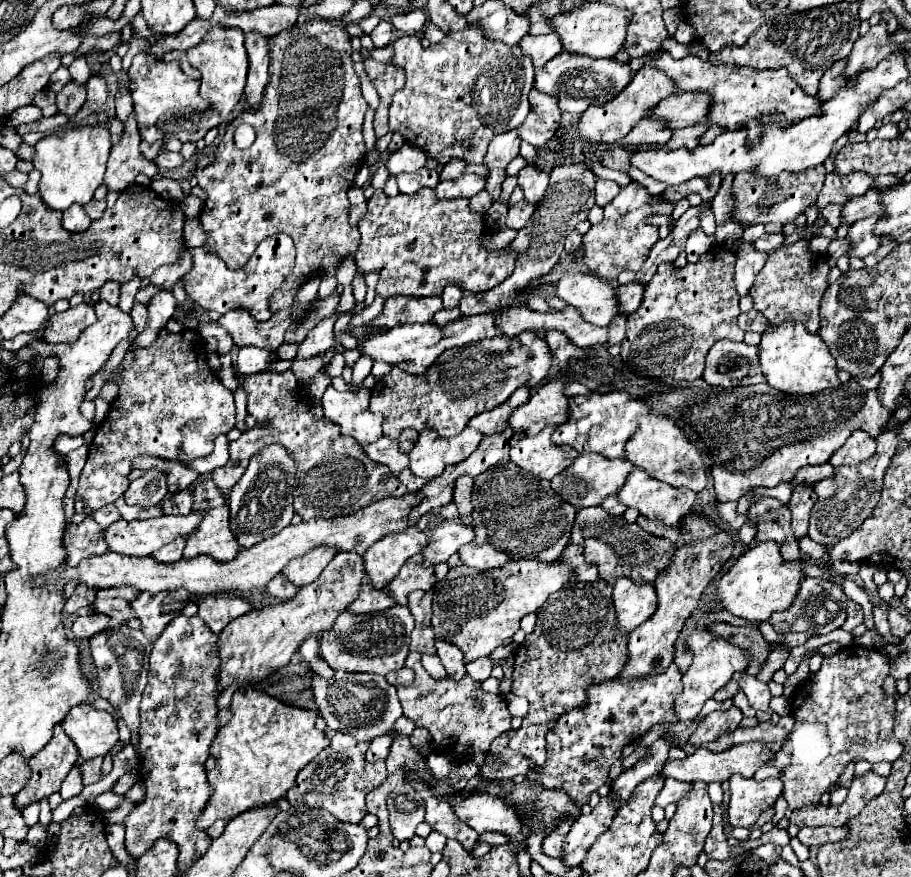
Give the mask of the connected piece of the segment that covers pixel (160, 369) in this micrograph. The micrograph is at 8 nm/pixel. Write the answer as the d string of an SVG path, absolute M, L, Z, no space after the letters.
M160 330L160 332L158 332L158 338L156 338L148 348L136 348L136 350L132 350L132 352L134 352L134 362L132 362L128 368L114 370L114 372L108 376L108 380L112 380L112 378L118 380L118 396L116 396L116 400L110 404L108 416L106 416L104 424L98 428L98 432L96 432L92 444L90 444L90 454L88 454L86 466L84 466L82 474L80 474L80 488L78 488L78 492L76 492L76 512L82 512L82 514L90 516L92 512L100 510L102 506L108 506L108 504L116 502L116 500L126 492L126 488L128 488L128 482L130 482L130 480L128 480L128 474L132 472L132 460L134 460L136 456L146 454L146 456L156 456L156 458L176 460L176 462L188 462L188 460L204 458L204 456L208 456L208 454L212 452L216 436L218 436L218 434L228 434L228 432L234 428L234 416L236 416L234 410L236 410L236 408L234 408L232 392L230 392L230 390L220 382L220 378L210 370L210 366L208 366L208 354L206 354L206 348L204 348L204 346L206 346L206 344L204 344L204 338L202 338L198 332L194 332L194 330L182 330L182 332L178 332L178 334L172 334L172 332L168 332L168 330Z

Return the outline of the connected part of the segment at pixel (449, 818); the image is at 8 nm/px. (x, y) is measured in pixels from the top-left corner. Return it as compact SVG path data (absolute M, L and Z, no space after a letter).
M412 782L420 796L426 802L426 824L432 826L432 830L444 834L446 838L454 838L462 844L466 852L472 852L478 842L478 832L472 830L468 824L460 822L454 814L454 810L448 806L448 802L442 802L442 798L436 798L428 786L422 782Z

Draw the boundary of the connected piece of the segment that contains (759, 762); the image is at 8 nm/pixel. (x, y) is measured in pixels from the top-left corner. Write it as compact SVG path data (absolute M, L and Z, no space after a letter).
M748 742L748 744L740 744L740 746L732 746L730 750L724 752L710 752L706 748L698 748L694 754L690 754L686 760L668 760L662 774L682 780L682 782L726 782L732 778L732 774L742 774L744 778L752 778L754 772L758 768L762 768L764 764L768 764L772 758L776 756L776 752L764 744L764 742Z

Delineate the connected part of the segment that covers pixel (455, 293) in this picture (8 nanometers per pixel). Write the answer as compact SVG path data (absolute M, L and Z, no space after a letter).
M446 286L442 292L444 308L456 308L460 302L460 296L462 296L462 290L458 286Z

